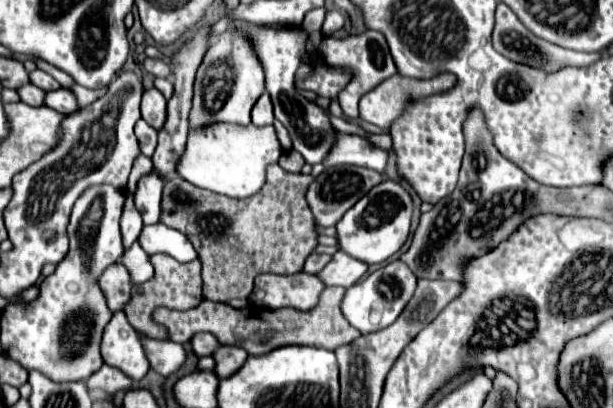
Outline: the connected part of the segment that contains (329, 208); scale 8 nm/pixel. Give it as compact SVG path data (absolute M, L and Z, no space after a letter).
M343 165L343 167L327 167L311 185L307 191L307 201L311 205L311 211L315 215L315 221L319 227L331 227L337 225L339 219L345 215L347 209L351 209L371 187L381 183L383 177L381 173L365 167L353 167L353 165Z

